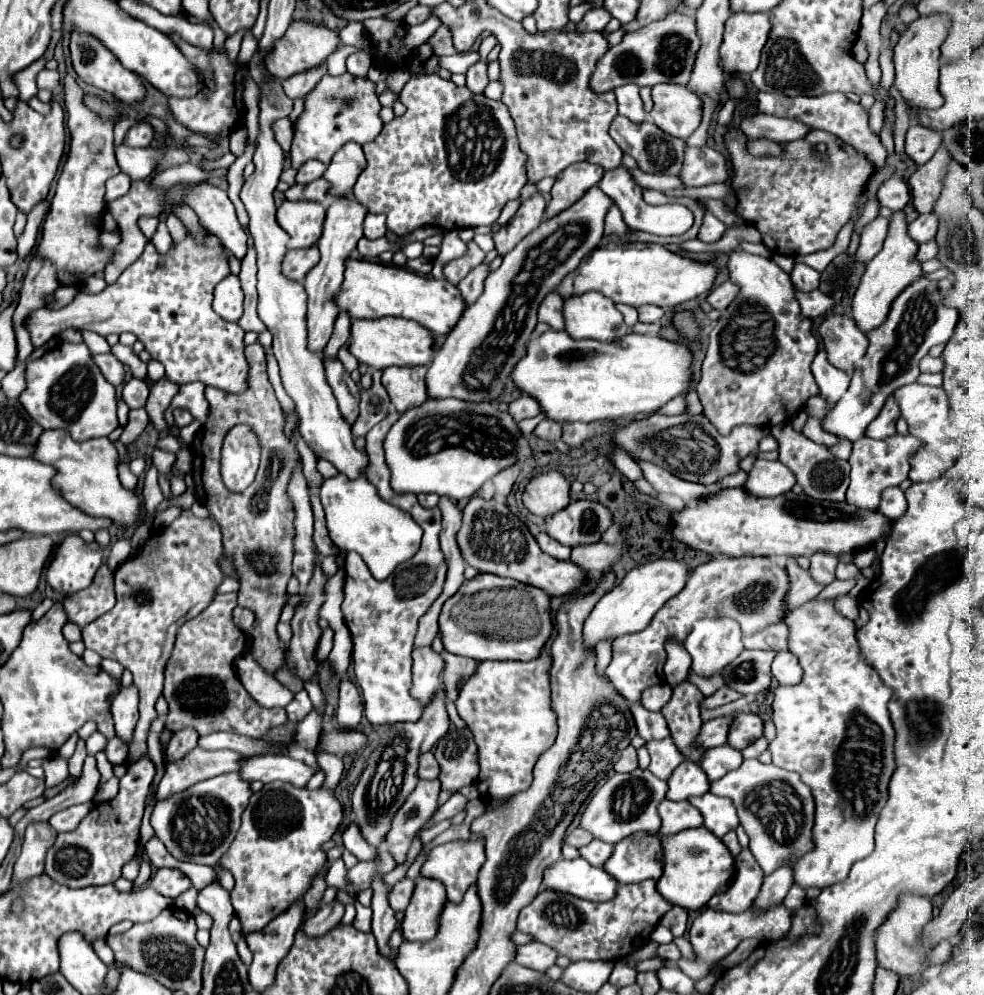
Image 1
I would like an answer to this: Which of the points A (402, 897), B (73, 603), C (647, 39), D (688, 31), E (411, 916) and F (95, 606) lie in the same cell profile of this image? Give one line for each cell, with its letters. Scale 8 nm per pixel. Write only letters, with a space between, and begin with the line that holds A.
A
B F
C D
E

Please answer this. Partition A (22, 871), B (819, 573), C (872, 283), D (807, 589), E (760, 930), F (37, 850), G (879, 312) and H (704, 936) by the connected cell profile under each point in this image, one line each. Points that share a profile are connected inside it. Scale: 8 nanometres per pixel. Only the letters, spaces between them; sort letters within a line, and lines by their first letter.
A F
B
C G
D
E H

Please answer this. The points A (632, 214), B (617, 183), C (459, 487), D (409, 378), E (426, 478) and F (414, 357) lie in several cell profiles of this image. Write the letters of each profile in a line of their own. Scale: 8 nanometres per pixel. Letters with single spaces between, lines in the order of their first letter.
A B
C E
D
F

